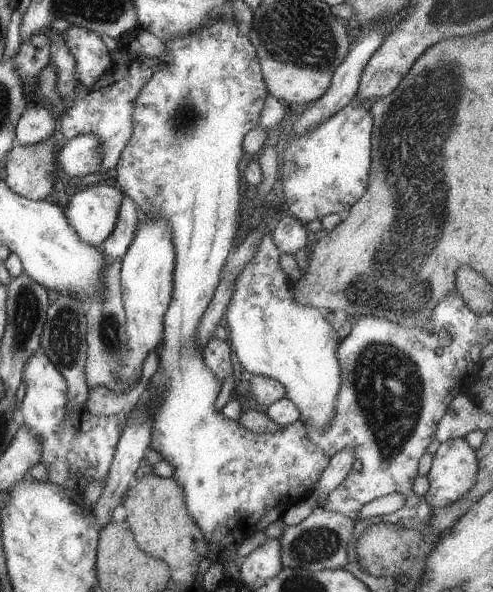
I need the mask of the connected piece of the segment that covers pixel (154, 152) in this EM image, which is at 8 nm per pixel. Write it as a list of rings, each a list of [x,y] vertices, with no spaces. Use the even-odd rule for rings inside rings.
[[[235,19],[227,20],[212,20],[201,31],[188,36],[176,37],[166,41],[167,52],[160,55],[160,66],[158,70],[150,77],[147,85],[141,89],[141,93],[134,101],[133,112],[133,127],[134,132],[127,144],[127,147],[122,151],[120,160],[117,162],[117,177],[115,181],[119,183],[120,190],[125,196],[129,196],[135,200],[136,204],[144,211],[145,215],[150,218],[165,218],[168,219],[172,229],[172,240],[175,248],[175,269],[174,286],[172,291],[172,298],[169,302],[169,307],[164,315],[164,336],[160,346],[154,352],[159,366],[154,375],[149,379],[146,391],[143,395],[148,395],[148,415],[152,418],[152,432],[150,435],[149,449],[159,452],[162,459],[165,459],[174,469],[172,477],[177,479],[182,492],[184,493],[184,502],[191,517],[195,520],[197,527],[204,533],[206,542],[208,543],[208,550],[210,551],[209,563],[215,563],[223,568],[225,575],[224,563],[227,557],[230,557],[236,562],[237,549],[247,539],[257,531],[257,523],[265,513],[278,507],[281,503],[286,506],[292,499],[297,498],[301,494],[308,491],[308,488],[315,487],[319,481],[321,474],[330,462],[330,457],[324,454],[324,451],[317,447],[308,436],[308,431],[305,423],[297,420],[292,424],[282,427],[280,430],[269,432],[267,434],[253,433],[241,427],[237,420],[225,417],[222,410],[217,409],[215,400],[221,389],[222,383],[219,378],[210,370],[206,364],[203,353],[200,347],[196,344],[197,328],[201,318],[204,316],[204,311],[207,311],[209,302],[214,296],[215,290],[219,285],[222,269],[225,265],[227,256],[231,249],[234,249],[235,236],[239,232],[240,216],[241,216],[241,191],[239,191],[239,181],[241,181],[241,163],[247,157],[242,148],[242,141],[245,135],[254,127],[260,125],[260,113],[264,106],[264,101],[268,96],[268,89],[265,85],[262,69],[259,65],[257,52],[255,46],[249,41],[245,34],[244,28],[237,24]]]

